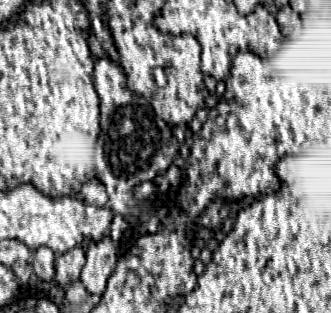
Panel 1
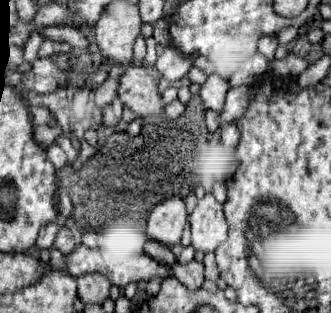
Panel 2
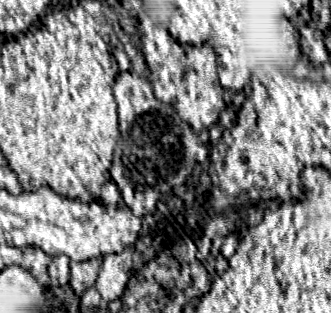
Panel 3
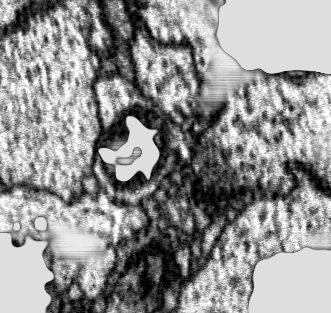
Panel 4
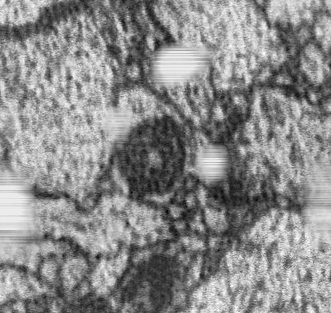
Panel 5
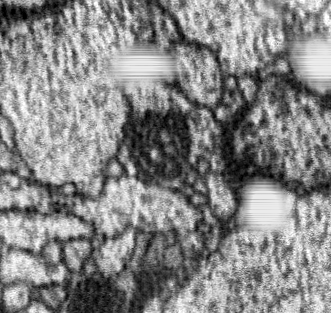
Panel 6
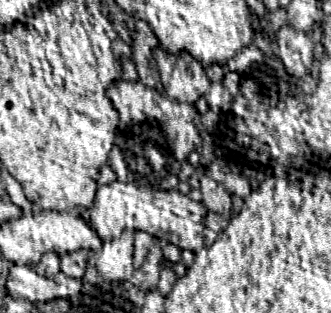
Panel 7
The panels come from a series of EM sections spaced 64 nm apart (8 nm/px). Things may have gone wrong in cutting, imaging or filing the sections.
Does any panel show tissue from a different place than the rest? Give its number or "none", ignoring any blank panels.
2

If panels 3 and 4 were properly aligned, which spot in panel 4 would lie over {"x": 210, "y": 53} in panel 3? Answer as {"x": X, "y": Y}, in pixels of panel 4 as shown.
{"x": 190, "y": 46}

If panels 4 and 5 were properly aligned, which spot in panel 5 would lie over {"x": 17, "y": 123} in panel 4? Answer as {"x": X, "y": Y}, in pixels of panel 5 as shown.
{"x": 35, "y": 121}

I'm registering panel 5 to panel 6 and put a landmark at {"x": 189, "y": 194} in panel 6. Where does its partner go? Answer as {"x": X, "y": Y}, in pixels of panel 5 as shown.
{"x": 183, "y": 211}

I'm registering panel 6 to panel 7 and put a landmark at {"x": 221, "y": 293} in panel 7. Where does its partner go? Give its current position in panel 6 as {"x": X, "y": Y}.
{"x": 217, "y": 301}

